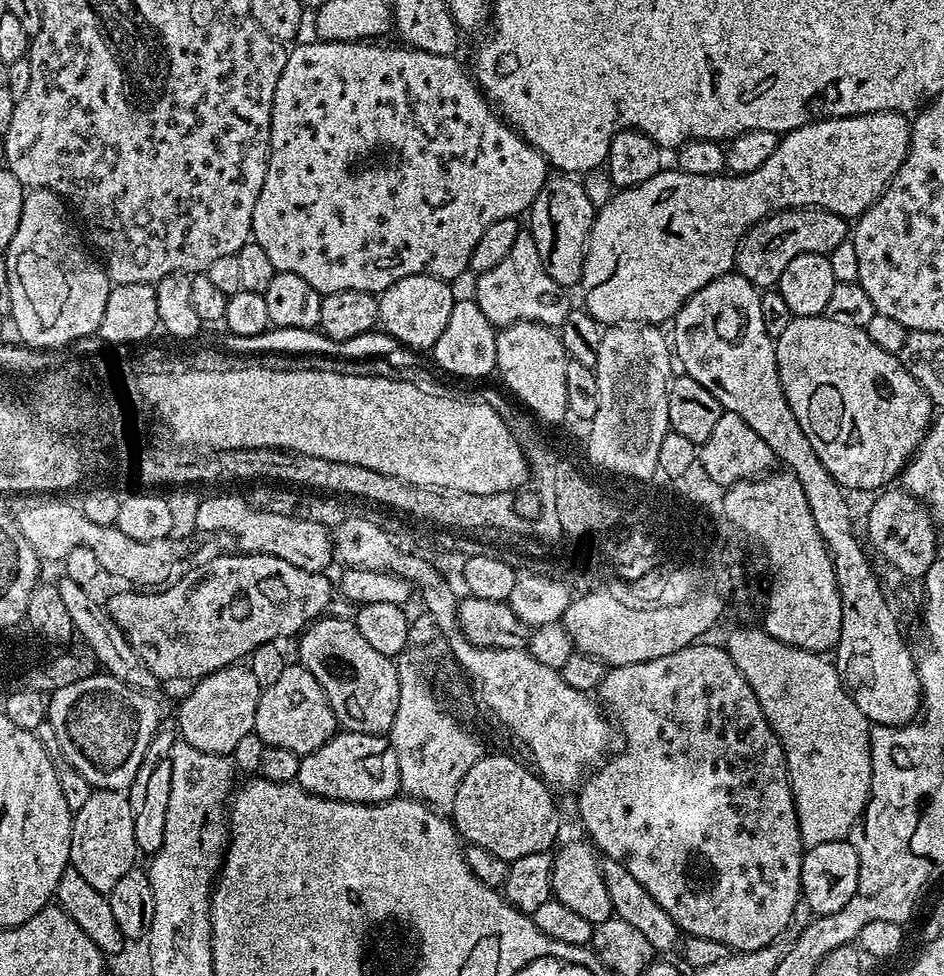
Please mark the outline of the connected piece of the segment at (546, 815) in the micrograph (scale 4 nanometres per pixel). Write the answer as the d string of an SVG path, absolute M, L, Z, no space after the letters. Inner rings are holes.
M481 756L470 770L466 770L466 778L462 778L462 786L458 786L458 794L454 794L450 809L450 819L457 833L468 844L482 846L482 850L490 850L490 854L509 862L526 858L526 854L549 851L557 843L556 835L560 832L560 816L556 813L553 789L525 764L519 764L512 756Z

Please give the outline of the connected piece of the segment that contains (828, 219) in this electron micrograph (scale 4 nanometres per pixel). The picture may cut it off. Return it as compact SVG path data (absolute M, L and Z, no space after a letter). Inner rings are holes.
M789 208L783 212L773 212L765 220L759 220L744 235L736 252L735 271L747 278L757 290L768 290L779 285L782 270L786 270L798 254L830 253L838 242L849 239L849 236L849 221L824 208Z

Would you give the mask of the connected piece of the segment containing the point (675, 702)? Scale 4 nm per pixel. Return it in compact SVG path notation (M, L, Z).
M708 642L691 644L689 648L683 648L674 654L666 654L666 658L654 658L650 662L630 666L609 667L605 671L598 687L598 694L601 696L599 699L610 713L611 719L618 725L619 735L621 732L628 741L616 757L613 755L605 759L579 785L580 820L588 831L587 839L607 859L616 860L622 866L626 866L626 870L630 870L630 874L634 874L634 878L638 878L638 882L642 882L642 886L650 890L650 898L654 898L654 902L658 902L658 906L662 906L662 910L666 910L666 914L674 918L681 933L698 938L714 938L714 942L722 942L729 950L736 952L753 952L781 939L787 933L784 931L789 931L792 915L802 900L800 867L806 849L798 830L796 803L792 797L788 763L780 739L770 726L768 716L762 710L752 684L746 682L742 670L734 666L727 647L720 645L719 648L716 644L704 643Z

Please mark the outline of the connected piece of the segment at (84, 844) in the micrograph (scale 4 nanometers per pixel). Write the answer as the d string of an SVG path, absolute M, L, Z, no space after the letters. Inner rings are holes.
M105 788L93 790L90 799L72 817L70 838L70 866L94 886L94 890L107 894L114 890L118 878L137 863L137 816L130 810L130 802L124 792Z

